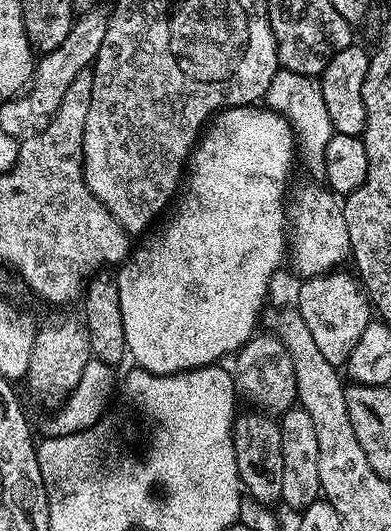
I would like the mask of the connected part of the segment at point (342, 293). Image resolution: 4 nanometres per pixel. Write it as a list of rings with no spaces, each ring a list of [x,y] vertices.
[[[335,269],[326,275],[313,275],[301,284],[296,302],[296,310],[304,317],[304,325],[312,332],[320,354],[337,368],[346,364],[352,349],[356,349],[356,341],[360,341],[360,333],[372,322],[372,304],[361,282],[344,272]]]

